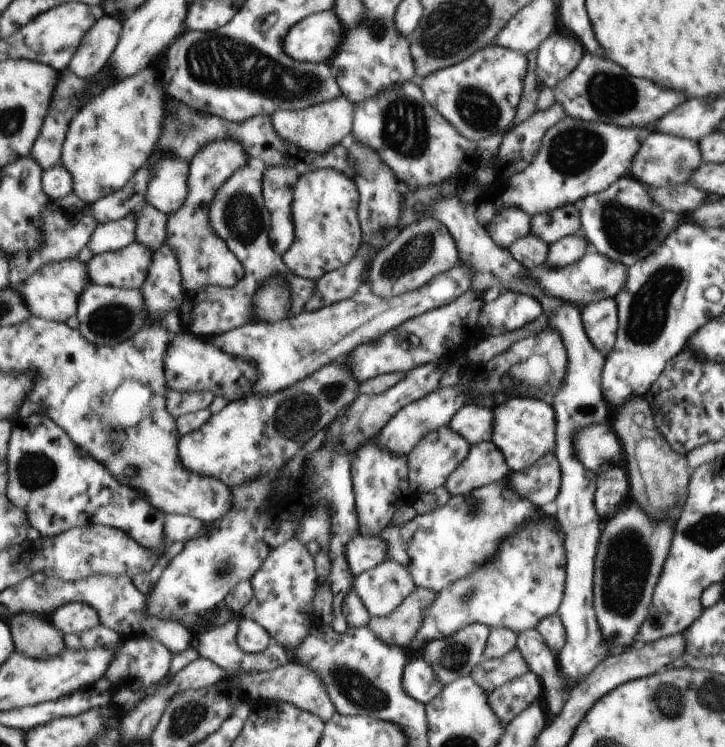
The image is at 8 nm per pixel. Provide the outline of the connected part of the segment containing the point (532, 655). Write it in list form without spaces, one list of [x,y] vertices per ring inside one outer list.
[[[536,628],[524,630],[517,636],[517,650],[528,664],[528,670],[540,680],[540,698],[545,701],[552,717],[558,715],[568,700],[569,682],[561,674],[556,654],[545,644]]]

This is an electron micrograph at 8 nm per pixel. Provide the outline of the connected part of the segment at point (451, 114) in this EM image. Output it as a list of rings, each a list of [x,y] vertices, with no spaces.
[[[489,44],[470,58],[436,70],[417,83],[424,98],[460,132],[476,143],[496,131],[507,128],[515,116],[525,78],[525,56],[511,49]]]

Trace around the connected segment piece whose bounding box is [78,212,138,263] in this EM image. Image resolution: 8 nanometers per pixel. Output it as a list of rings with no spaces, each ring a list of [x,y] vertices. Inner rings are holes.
[[[133,212],[125,218],[97,225],[78,258],[88,263],[94,256],[121,250],[133,244],[137,240],[137,217],[138,212]]]

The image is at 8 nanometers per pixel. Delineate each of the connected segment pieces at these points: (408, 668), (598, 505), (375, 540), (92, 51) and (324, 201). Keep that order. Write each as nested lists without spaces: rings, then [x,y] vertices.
[[[420,657],[407,658],[403,670],[403,687],[405,694],[424,706],[443,689],[442,682],[436,677],[432,667]]]
[[[610,468],[596,475],[593,504],[600,518],[609,518],[615,514],[615,508],[627,496],[625,472],[619,468]]]
[[[360,534],[348,542],[348,567],[353,576],[369,570],[387,560],[386,542],[379,537],[362,537]]]
[[[106,14],[84,36],[79,50],[71,59],[69,70],[81,78],[91,79],[108,66],[120,44],[124,23]]]
[[[317,169],[312,170],[311,172],[301,175],[299,182],[296,184],[294,190],[294,201],[292,204],[292,211],[294,214],[294,219],[296,222],[296,237],[295,242],[292,244],[292,247],[282,256],[286,262],[288,268],[295,274],[305,277],[313,278],[313,280],[319,280],[321,276],[325,276],[327,272],[331,270],[337,270],[341,268],[344,264],[347,264],[351,257],[355,254],[355,251],[359,248],[361,242],[363,241],[363,231],[360,230],[360,221],[359,215],[356,213],[359,208],[359,191],[356,189],[355,182],[349,176],[344,175],[338,170],[335,169]]]

